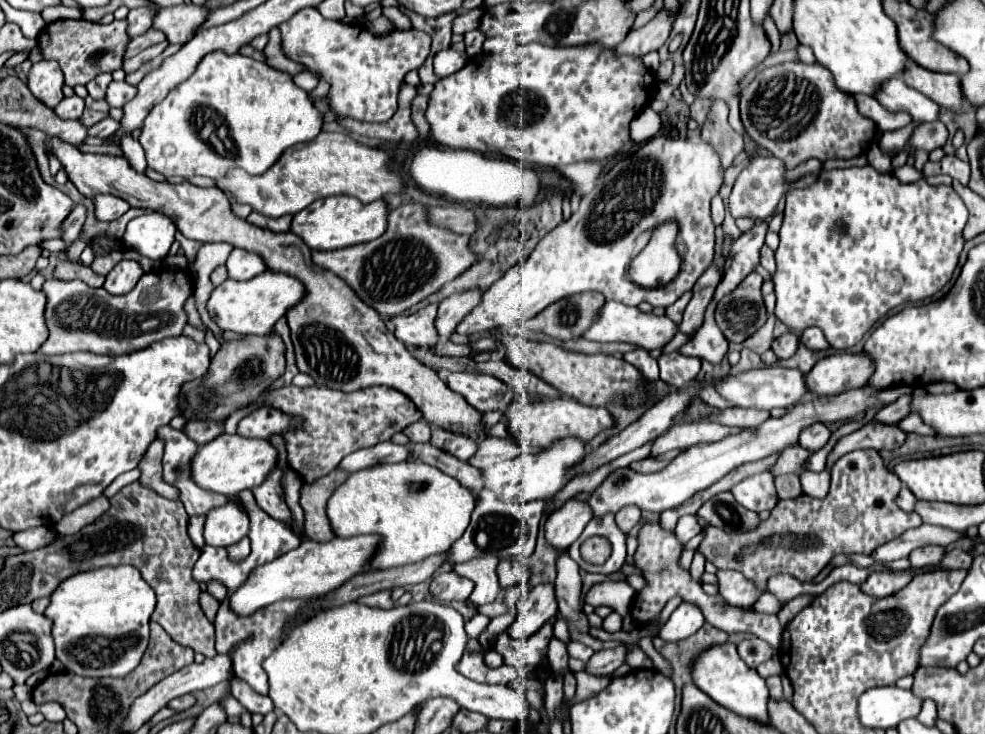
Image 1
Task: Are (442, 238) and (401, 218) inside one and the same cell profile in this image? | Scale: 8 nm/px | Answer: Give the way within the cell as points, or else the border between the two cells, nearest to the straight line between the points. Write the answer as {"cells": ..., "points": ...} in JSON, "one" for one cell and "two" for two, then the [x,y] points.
{"cells":"one","points":[[418,230]]}

